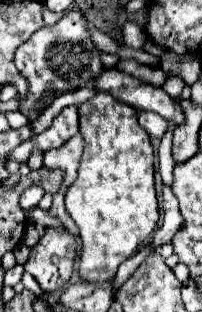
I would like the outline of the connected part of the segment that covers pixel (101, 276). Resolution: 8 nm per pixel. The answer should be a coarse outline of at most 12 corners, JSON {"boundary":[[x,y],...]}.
{"boundary":[[98,92],[66,210],[78,276],[114,278],[158,226],[136,110]]}

